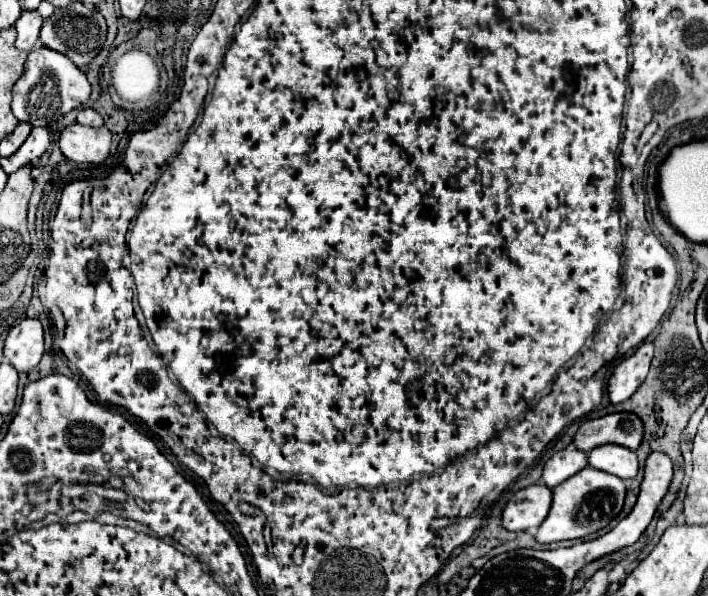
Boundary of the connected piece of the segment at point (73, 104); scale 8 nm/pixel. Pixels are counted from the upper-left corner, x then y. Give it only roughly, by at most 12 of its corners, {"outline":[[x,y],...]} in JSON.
{"outline":[[28,53],[12,89],[18,121],[50,125],[92,85],[66,55]]}

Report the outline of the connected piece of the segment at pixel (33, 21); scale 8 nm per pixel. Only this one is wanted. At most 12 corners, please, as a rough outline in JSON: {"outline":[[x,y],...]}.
{"outline":[[22,11],[14,25],[16,49],[30,51],[38,41],[38,11]]}

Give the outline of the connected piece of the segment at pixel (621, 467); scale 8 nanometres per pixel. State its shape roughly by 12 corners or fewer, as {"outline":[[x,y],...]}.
{"outline":[[600,445],[588,463],[620,479],[638,475],[638,457],[620,445]]}

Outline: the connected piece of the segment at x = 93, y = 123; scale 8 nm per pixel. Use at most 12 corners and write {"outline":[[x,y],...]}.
{"outline":[[80,109],[78,123],[100,127],[104,125],[94,109]]}

